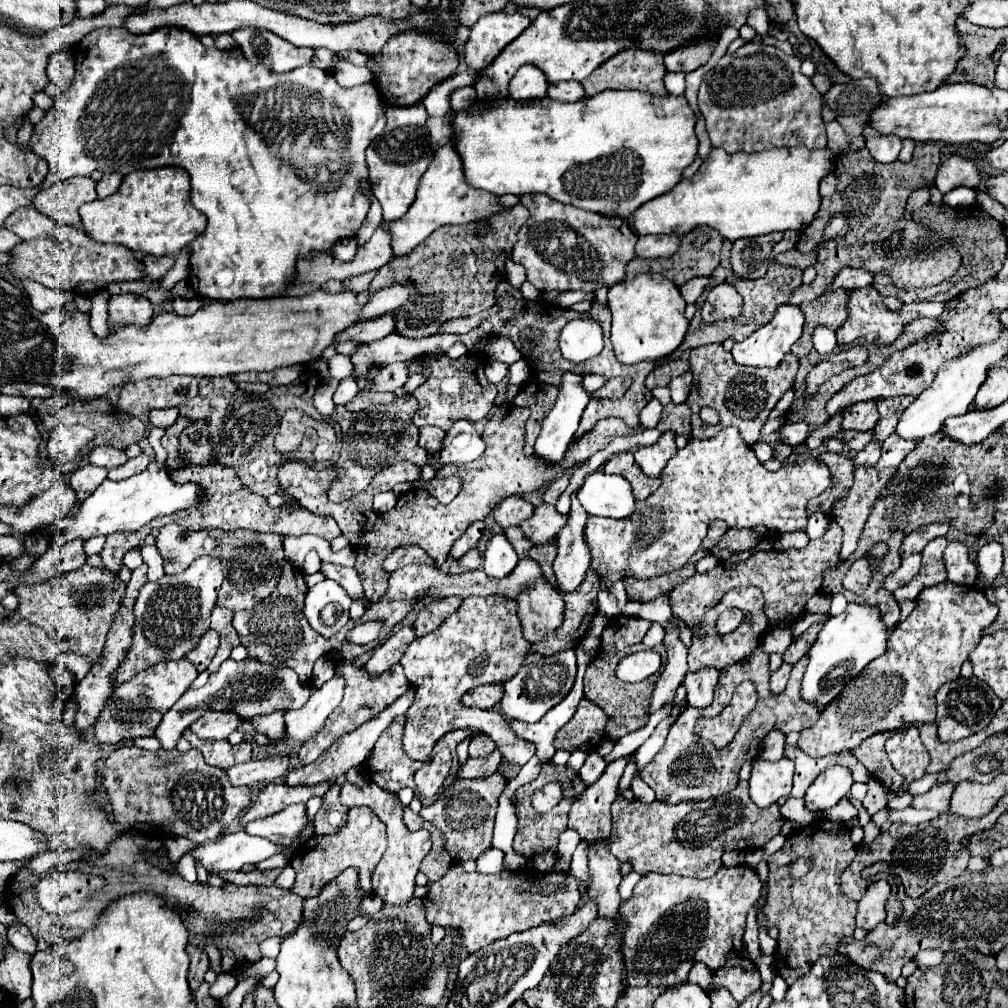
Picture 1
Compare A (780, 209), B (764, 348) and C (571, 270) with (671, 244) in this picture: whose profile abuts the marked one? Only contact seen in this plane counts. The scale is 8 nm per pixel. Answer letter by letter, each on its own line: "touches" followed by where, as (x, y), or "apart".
A: touches (661, 234)
B: apart
C: touches (635, 246)

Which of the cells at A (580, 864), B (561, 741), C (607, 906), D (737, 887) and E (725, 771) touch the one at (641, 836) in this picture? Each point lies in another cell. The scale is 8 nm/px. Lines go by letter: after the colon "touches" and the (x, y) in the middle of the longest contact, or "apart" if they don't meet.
A: apart
B: apart
C: touches (613, 854)
D: touches (682, 875)
E: touches (696, 801)

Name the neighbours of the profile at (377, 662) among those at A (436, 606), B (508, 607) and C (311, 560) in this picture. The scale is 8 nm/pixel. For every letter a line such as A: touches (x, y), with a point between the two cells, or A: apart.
A: touches (414, 631)
B: touches (405, 650)
C: apart

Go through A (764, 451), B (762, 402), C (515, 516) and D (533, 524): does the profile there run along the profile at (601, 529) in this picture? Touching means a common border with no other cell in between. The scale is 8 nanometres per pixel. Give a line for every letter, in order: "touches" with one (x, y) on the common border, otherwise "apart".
A: touches (756, 456)
B: touches (721, 429)
C: apart
D: apart

